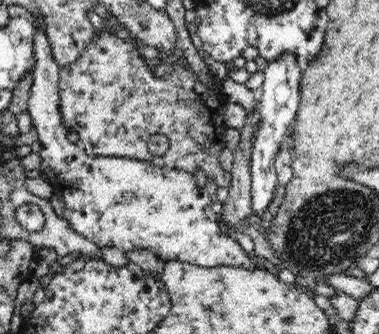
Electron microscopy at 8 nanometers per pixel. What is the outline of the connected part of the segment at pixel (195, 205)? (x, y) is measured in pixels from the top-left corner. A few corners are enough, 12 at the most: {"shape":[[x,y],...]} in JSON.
{"shape":[[33,16],[27,110],[64,217],[100,248],[256,269],[185,170],[68,141]]}

